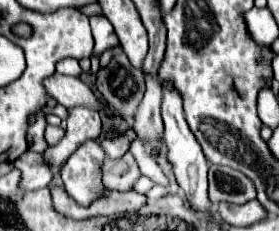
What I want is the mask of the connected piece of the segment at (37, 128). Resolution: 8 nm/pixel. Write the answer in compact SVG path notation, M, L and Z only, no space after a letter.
M42 110L36 112L36 120L28 130L28 146L30 146L30 150L36 150L36 152L46 150L46 142L44 142L44 128L46 126L48 126L46 114Z

